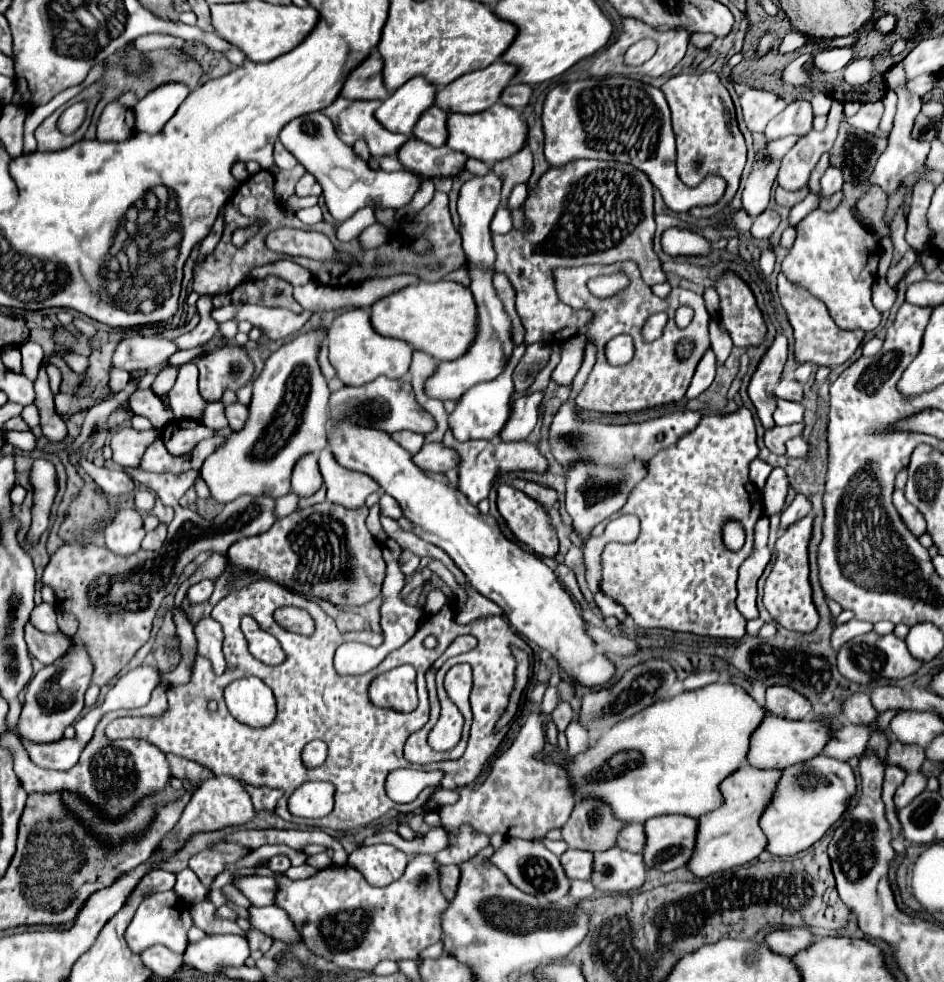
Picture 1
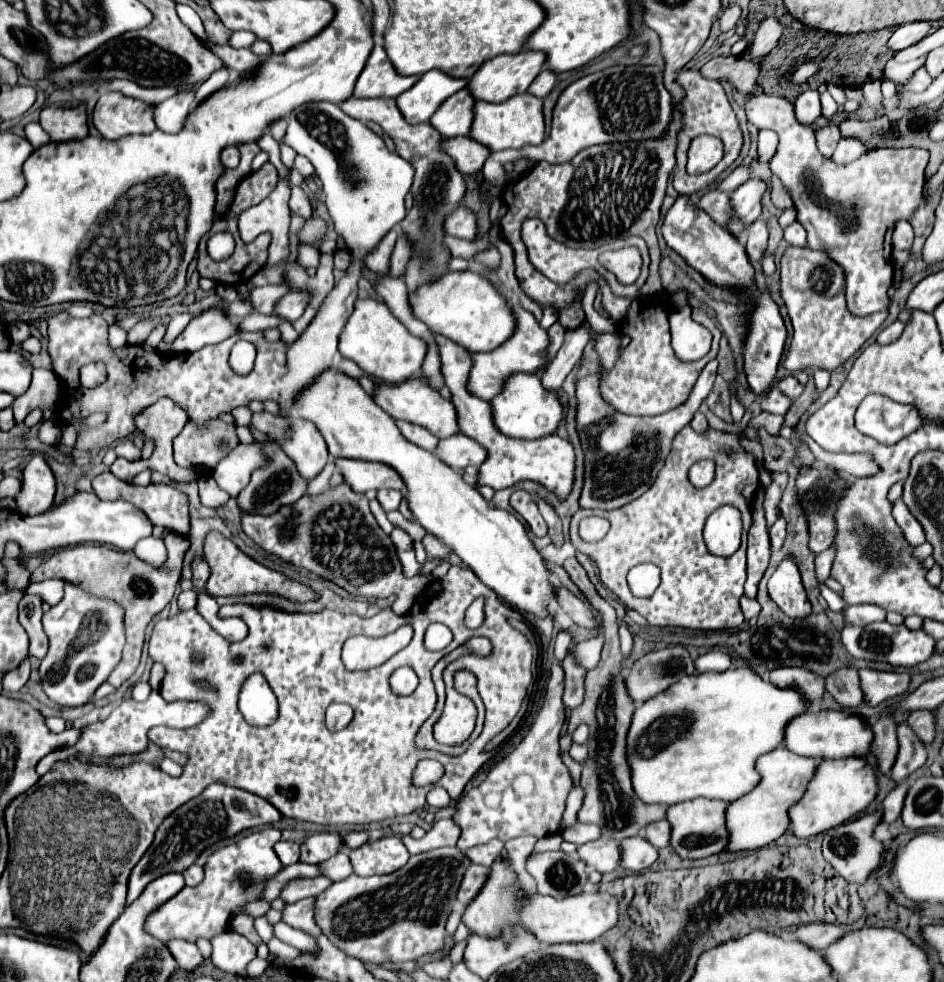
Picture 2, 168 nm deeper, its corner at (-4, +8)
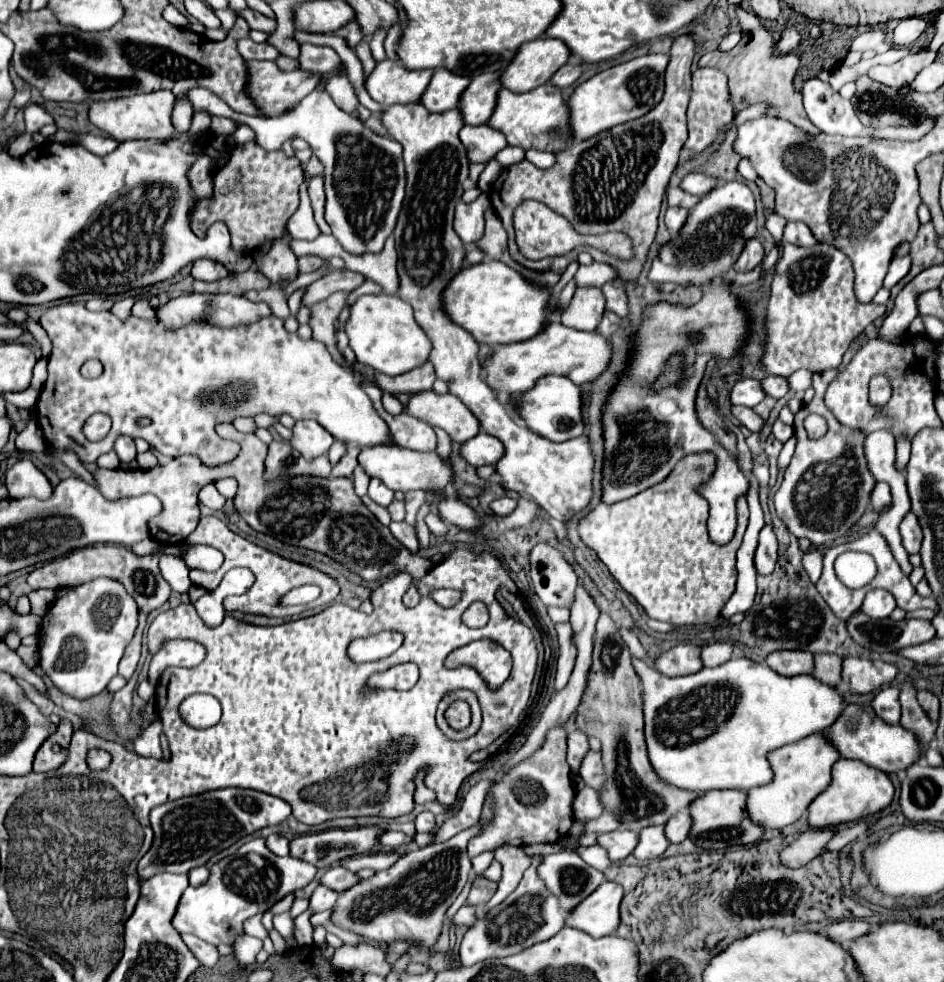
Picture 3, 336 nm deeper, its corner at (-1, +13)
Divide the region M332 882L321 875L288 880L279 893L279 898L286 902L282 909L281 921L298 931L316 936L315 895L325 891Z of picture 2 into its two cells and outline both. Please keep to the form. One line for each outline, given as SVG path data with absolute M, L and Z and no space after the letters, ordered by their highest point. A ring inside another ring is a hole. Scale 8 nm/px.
M321 875L313 878L292 878L281 888L279 898L285 901L286 904L297 903L307 897L315 898L315 895L319 895L321 891L325 891L332 882L331 879L327 879L327 877Z
M307 897L297 903L287 903L283 906L281 921L298 931L316 936L315 898Z

